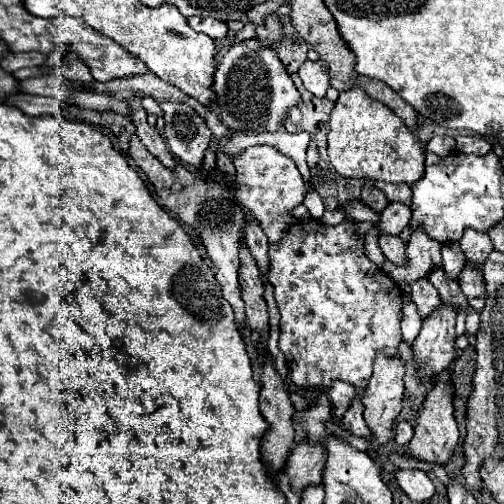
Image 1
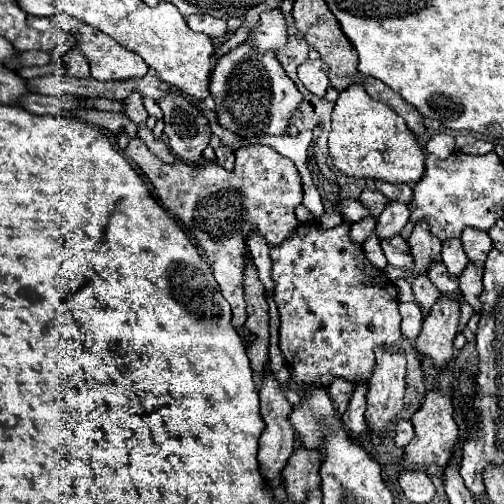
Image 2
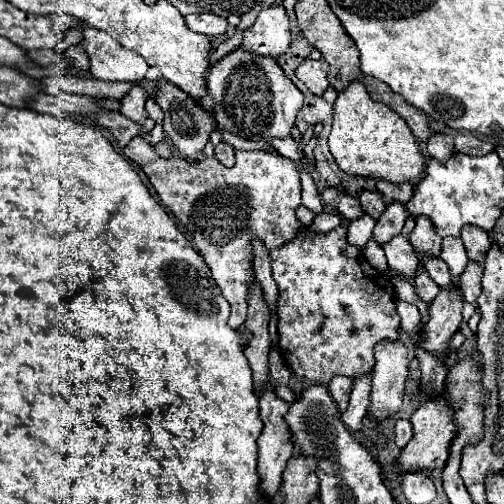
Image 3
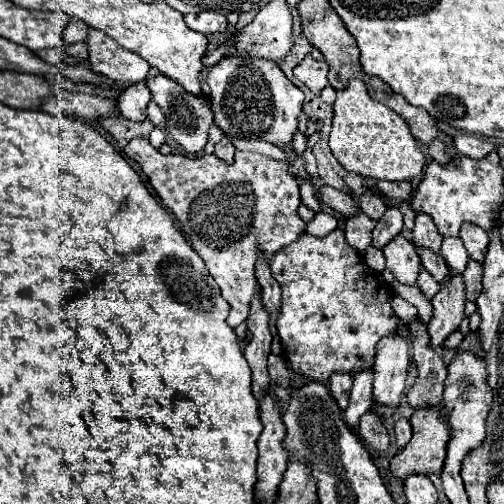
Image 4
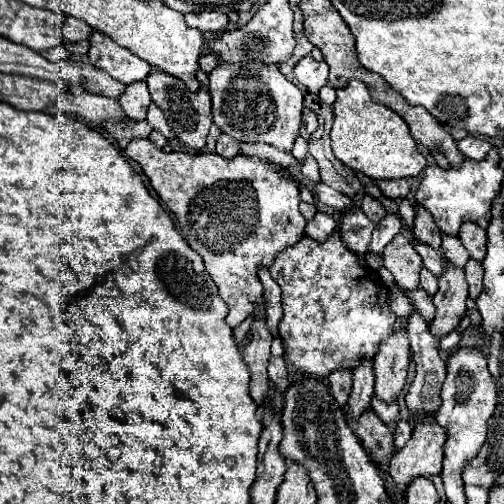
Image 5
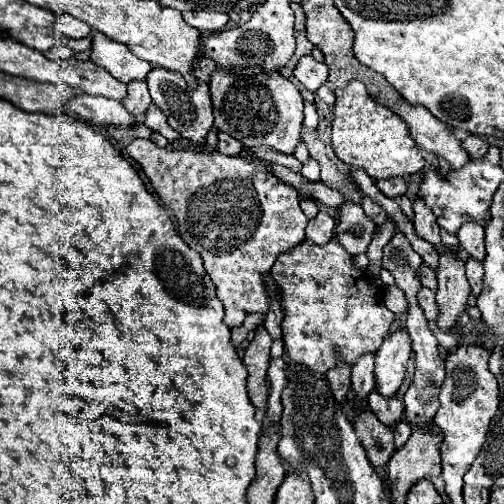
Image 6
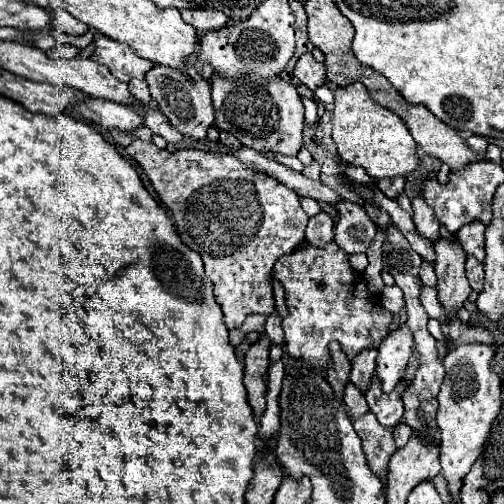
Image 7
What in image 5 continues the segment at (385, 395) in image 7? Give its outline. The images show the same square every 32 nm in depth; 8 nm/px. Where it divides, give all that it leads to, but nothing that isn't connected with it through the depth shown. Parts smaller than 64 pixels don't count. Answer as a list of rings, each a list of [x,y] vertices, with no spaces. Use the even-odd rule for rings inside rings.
[[[378,396],[372,398],[370,408],[378,414],[378,418],[380,418],[384,424],[390,424],[390,422],[396,420],[398,414],[400,414],[400,406],[398,406],[398,402],[384,402],[384,400],[380,400]]]

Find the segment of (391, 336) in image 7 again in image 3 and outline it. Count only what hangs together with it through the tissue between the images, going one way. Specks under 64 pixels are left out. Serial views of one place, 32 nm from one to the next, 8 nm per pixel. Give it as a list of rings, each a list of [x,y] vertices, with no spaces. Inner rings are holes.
[[[382,340],[374,348],[376,366],[372,370],[372,394],[368,414],[382,422],[402,406],[404,382],[408,376],[408,348],[400,340]]]

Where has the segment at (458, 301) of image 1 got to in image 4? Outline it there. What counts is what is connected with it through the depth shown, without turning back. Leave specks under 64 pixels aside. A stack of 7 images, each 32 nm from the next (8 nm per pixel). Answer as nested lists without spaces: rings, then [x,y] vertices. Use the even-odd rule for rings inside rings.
[[[418,248],[418,256],[422,260],[422,266],[438,280],[442,282],[448,276],[448,266],[444,262],[444,258],[436,252],[432,252],[430,248]]]

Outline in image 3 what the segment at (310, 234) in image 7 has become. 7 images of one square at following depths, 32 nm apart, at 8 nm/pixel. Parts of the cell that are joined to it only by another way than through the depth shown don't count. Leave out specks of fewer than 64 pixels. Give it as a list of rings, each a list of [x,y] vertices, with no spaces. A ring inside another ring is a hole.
[[[322,212],[322,214],[318,214],[318,216],[314,216],[314,222],[308,226],[312,232],[316,232],[316,234],[326,234],[326,232],[330,232],[330,230],[334,230],[336,226],[340,226],[340,216],[336,216],[336,214],[326,214],[326,212]]]

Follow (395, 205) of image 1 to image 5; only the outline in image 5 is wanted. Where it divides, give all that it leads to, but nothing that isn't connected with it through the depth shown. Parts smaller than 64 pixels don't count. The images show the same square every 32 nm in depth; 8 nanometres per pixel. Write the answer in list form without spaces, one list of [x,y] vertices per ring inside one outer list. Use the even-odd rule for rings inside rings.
[[[386,214],[386,218],[376,226],[374,234],[372,234],[372,242],[370,242],[370,248],[368,252],[372,256],[380,256],[384,246],[400,232],[400,218],[396,214]]]

